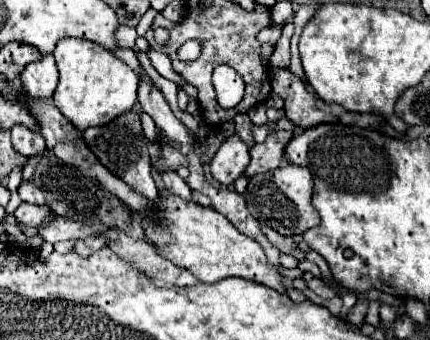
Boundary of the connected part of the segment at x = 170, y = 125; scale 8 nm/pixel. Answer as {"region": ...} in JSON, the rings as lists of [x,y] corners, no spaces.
{"region":[[[141,81],[139,83],[139,95],[137,95],[139,103],[141,103],[141,109],[145,113],[151,115],[151,119],[155,121],[155,127],[159,131],[163,131],[167,135],[169,141],[173,143],[179,143],[181,147],[193,147],[195,143],[195,137],[191,135],[191,131],[173,115],[169,103],[165,101],[165,97],[161,95],[161,91],[147,83],[147,81]]]}

